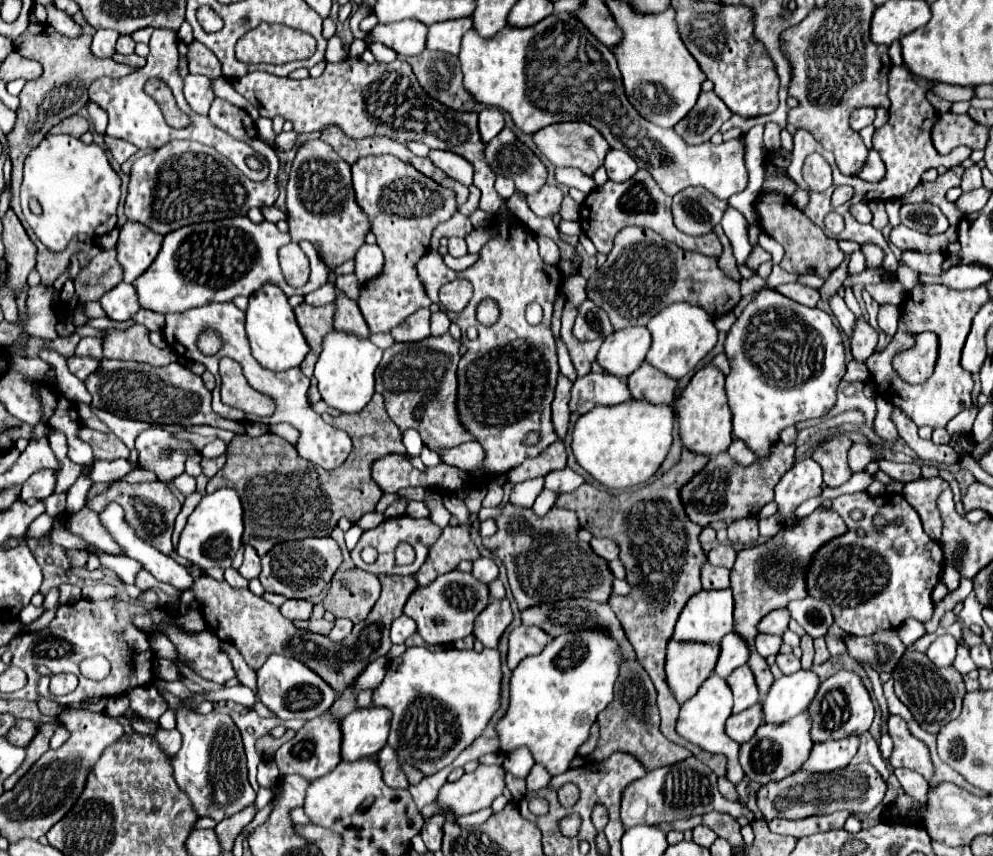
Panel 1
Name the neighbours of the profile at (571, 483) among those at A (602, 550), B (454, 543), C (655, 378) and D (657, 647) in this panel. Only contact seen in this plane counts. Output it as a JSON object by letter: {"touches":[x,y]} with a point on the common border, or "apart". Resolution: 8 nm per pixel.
{"A":"apart","B":"apart","C":"apart","D":{"touches":[573,490]}}

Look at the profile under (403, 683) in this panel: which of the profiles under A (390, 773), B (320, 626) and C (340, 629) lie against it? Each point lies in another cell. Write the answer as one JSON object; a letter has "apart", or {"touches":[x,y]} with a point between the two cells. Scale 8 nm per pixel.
{"A":{"touches":[396,752]},"B":"apart","C":"apart"}

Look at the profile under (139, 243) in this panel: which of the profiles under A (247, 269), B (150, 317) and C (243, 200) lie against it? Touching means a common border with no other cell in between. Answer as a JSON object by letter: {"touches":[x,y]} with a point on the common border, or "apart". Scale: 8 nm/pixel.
{"A":{"touches":[153,260]},"B":"apart","C":{"touches":[146,226]}}

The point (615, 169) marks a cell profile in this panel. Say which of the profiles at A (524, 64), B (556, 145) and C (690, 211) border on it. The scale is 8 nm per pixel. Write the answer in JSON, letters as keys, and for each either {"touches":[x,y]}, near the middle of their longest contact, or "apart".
{"A":{"touches":[628,154]},"B":{"touches":[605,156]},"C":"apart"}

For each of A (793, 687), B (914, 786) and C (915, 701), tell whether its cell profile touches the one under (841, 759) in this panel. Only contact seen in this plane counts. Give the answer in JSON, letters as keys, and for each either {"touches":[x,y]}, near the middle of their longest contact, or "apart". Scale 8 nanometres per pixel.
{"A":"apart","B":"apart","C":"apart"}

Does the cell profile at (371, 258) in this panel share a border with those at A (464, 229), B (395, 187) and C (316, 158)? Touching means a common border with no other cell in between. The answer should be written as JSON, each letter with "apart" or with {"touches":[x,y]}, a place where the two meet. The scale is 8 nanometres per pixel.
{"A":"apart","B":{"touches":[383,264]},"C":{"touches":[358,249]}}

